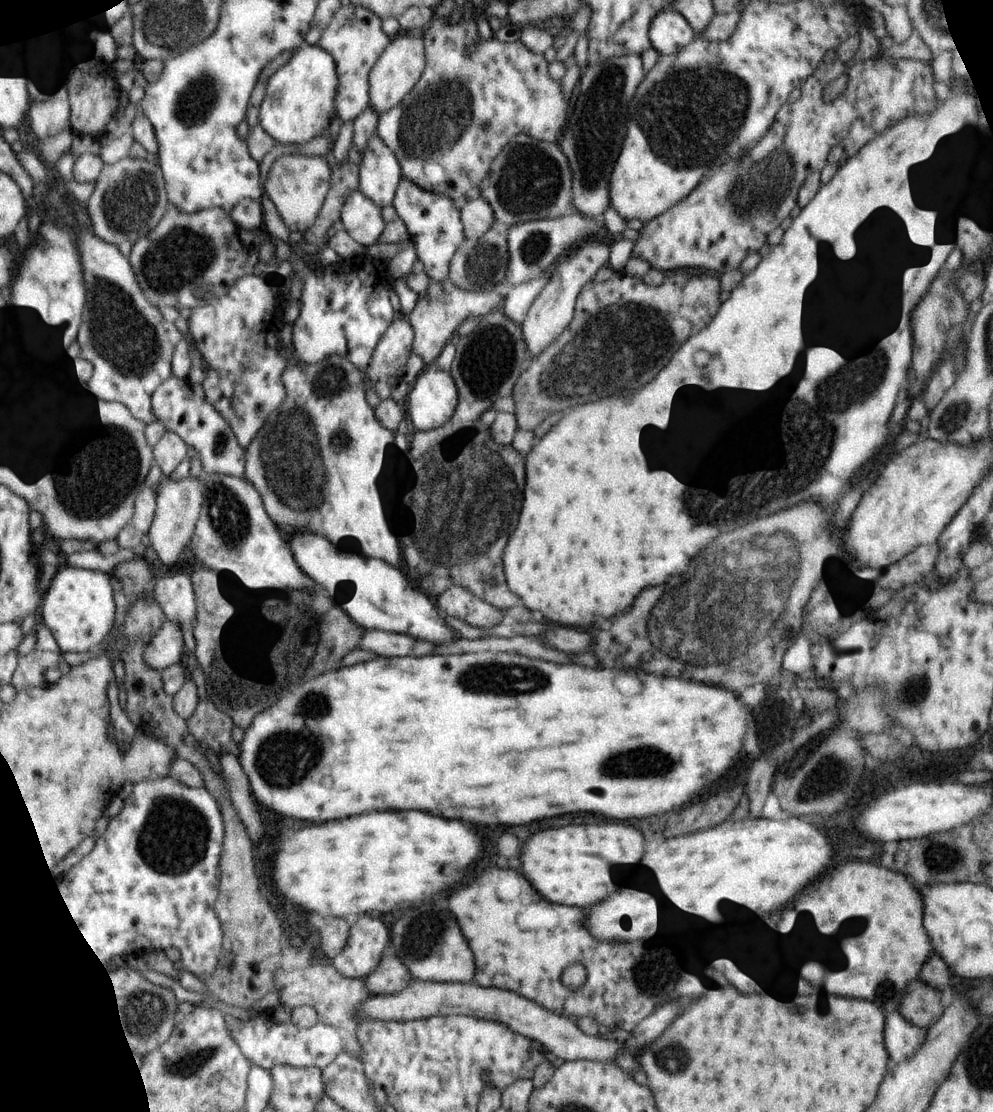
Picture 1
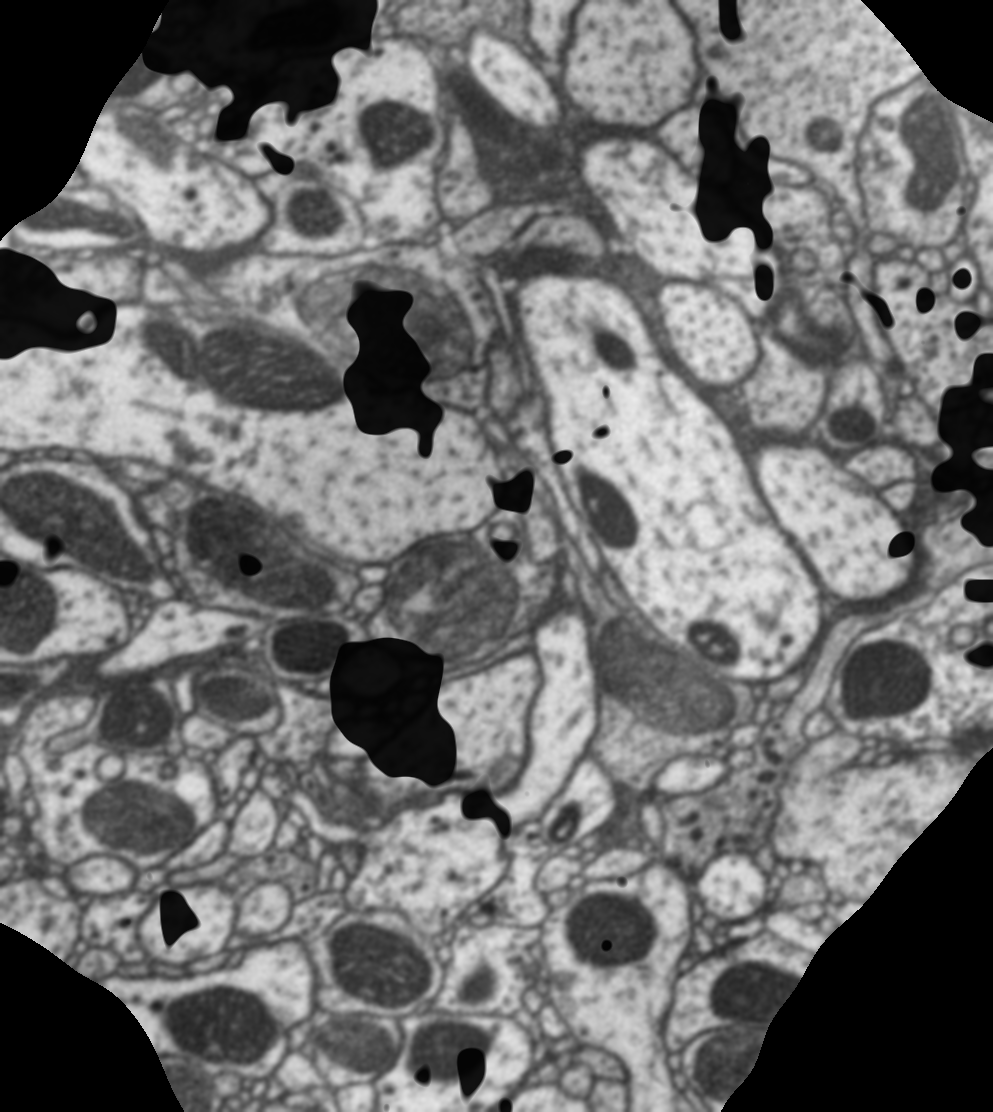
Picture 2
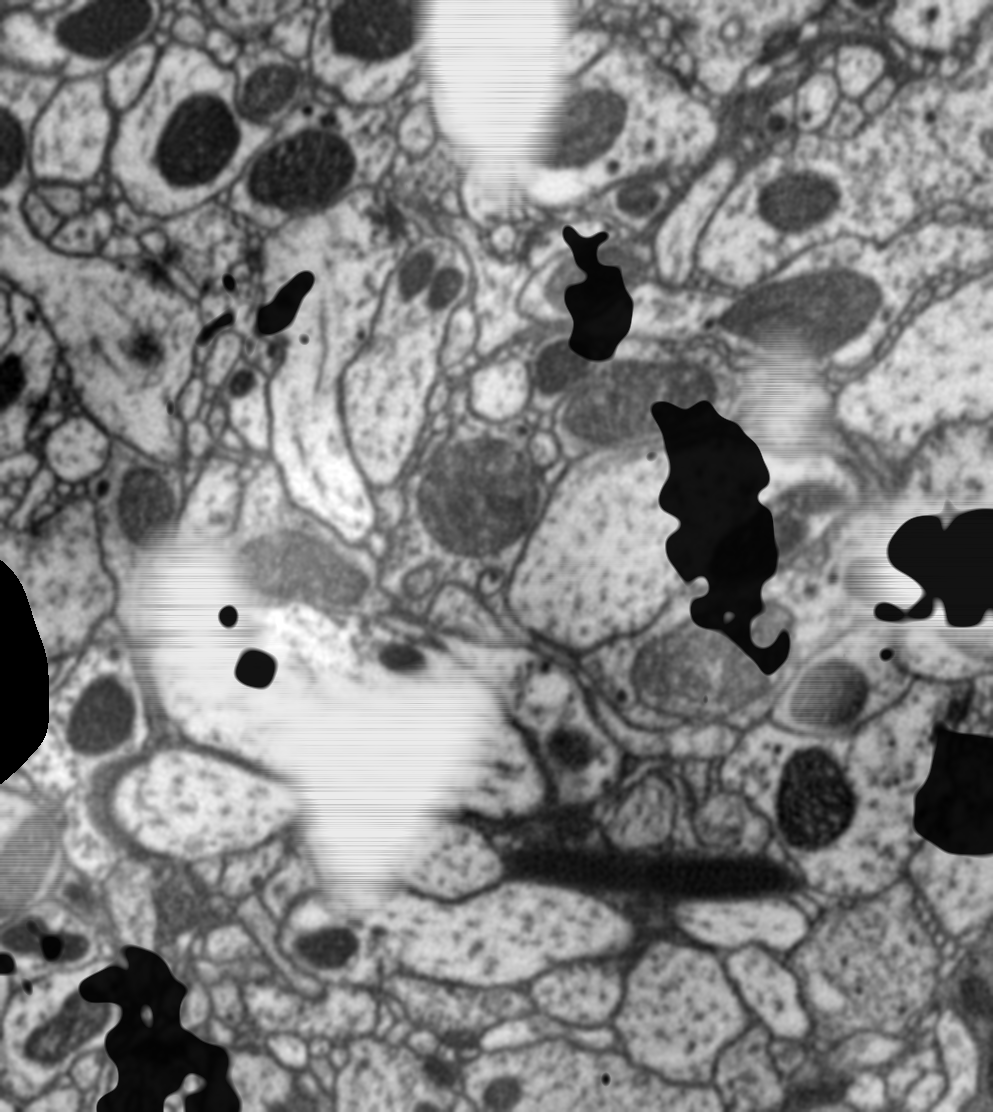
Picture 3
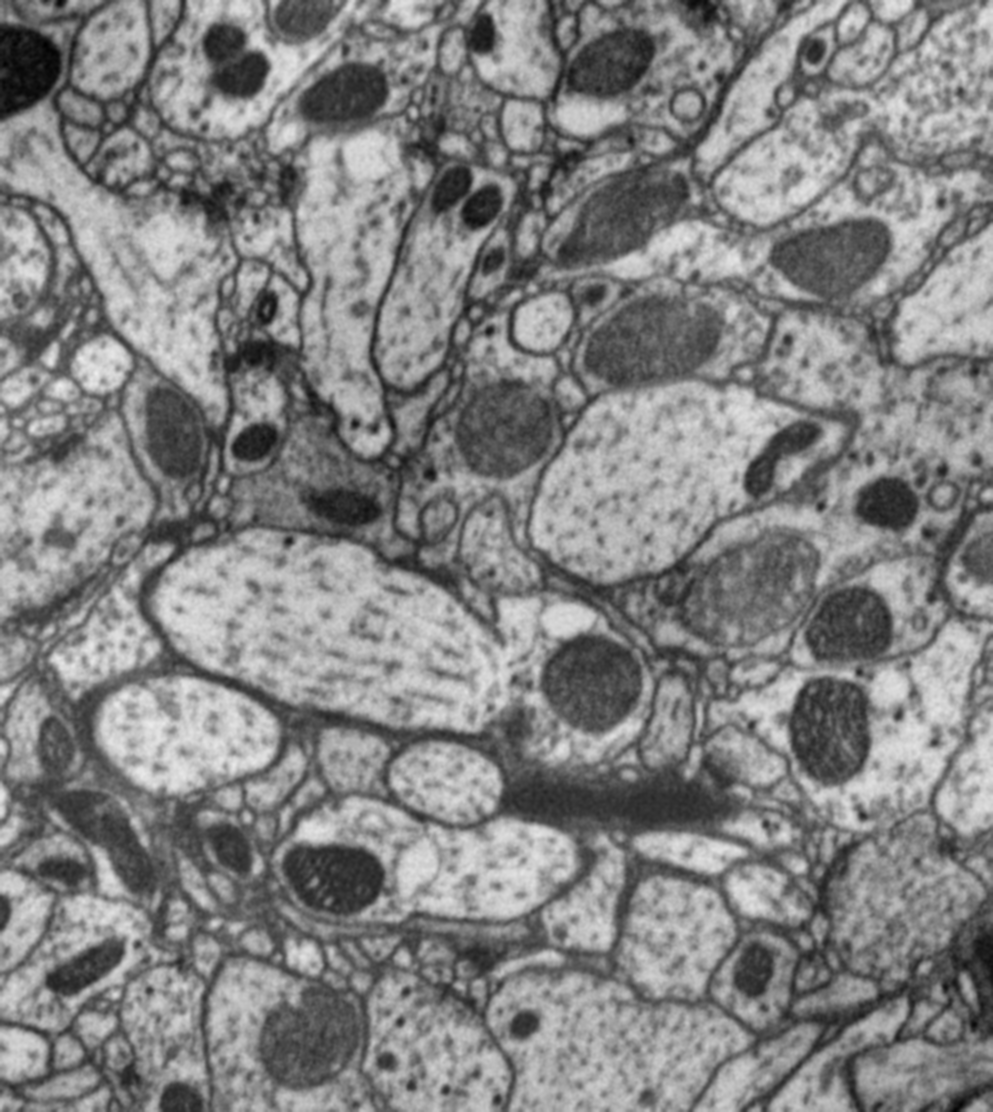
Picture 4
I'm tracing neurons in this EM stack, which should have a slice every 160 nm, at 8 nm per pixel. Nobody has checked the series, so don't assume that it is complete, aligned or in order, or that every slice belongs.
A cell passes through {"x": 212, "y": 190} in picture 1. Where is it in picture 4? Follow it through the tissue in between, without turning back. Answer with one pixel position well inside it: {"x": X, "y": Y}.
{"x": 217, "y": 79}

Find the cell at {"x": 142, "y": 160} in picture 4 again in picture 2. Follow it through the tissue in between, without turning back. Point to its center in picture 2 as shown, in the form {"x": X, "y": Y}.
{"x": 604, "y": 1064}

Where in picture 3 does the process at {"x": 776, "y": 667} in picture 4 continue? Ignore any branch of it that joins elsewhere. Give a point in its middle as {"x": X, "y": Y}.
{"x": 714, "y": 740}

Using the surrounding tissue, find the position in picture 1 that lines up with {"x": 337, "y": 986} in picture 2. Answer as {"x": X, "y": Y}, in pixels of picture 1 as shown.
{"x": 188, "y": 207}

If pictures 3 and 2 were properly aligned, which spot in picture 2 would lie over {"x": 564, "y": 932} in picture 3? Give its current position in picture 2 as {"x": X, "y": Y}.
{"x": 675, "y": 215}

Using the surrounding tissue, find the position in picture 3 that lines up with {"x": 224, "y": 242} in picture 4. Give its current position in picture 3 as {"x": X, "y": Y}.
{"x": 194, "y": 314}

